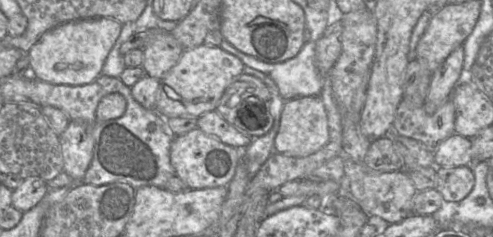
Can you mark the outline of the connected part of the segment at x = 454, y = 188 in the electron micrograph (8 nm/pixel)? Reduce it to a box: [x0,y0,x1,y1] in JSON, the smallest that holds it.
[436,166,475,202]

